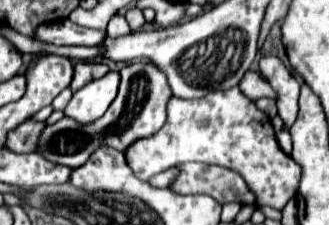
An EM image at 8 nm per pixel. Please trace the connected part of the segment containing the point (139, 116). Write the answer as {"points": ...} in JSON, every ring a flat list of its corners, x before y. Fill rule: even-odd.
{"points":[[151,62,127,64,121,70,119,94,111,102,105,116,87,126,81,126,73,122,71,118,61,118,59,122,51,126,45,126,39,138,37,154,45,156,49,162,77,168,83,162,87,162,87,158,99,144,107,144,123,152,129,144,133,144,139,138,147,138,155,134,165,124,165,106,169,96,171,96,171,90,169,90,165,74,159,72]]}

